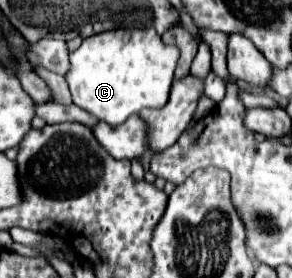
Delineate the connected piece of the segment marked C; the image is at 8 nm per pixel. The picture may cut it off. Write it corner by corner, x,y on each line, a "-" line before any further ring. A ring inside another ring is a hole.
116,29
114,33
84,39
82,45
70,53
66,81
74,105
108,125
120,125
142,109
162,109
166,105
176,61
178,49
164,45
154,29

